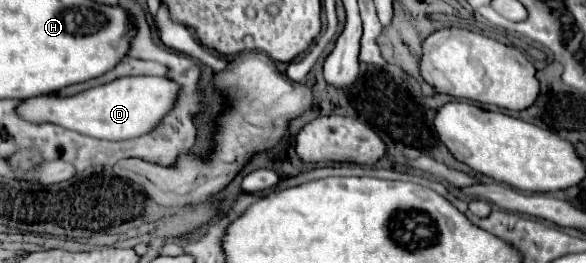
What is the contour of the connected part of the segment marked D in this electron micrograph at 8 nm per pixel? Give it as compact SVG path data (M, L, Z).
M120 77L70 97L62 97L58 93L30 97L18 105L16 113L28 123L52 123L88 137L122 141L152 131L154 125L158 125L158 121L172 109L176 93L178 85L166 77Z

